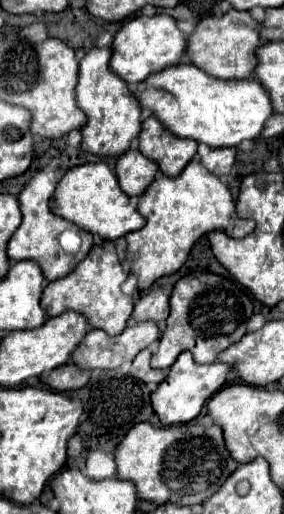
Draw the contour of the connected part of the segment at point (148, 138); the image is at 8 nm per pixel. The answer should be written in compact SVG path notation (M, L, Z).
M150 116L142 122L140 152L156 160L166 176L178 176L184 166L194 158L196 146L196 140L176 138L170 130L162 126L162 122L158 122L156 116Z

